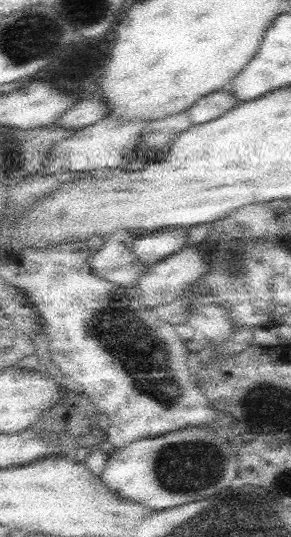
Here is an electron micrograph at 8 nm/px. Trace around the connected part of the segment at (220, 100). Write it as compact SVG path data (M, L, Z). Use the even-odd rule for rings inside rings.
M226 87L201 97L191 108L190 117L193 125L200 125L215 120L236 106L237 97Z

